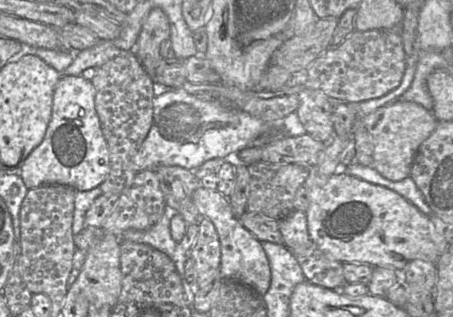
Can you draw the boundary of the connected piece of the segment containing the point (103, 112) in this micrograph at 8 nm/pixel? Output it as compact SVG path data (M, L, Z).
M117 48L116 54L110 60L92 71L93 74L89 76L89 79L95 89L95 109L107 142L110 163L110 172L99 187L102 194L119 195L131 184L138 173L133 158L150 130L153 121L153 99L157 92L162 89L156 86L133 51Z

